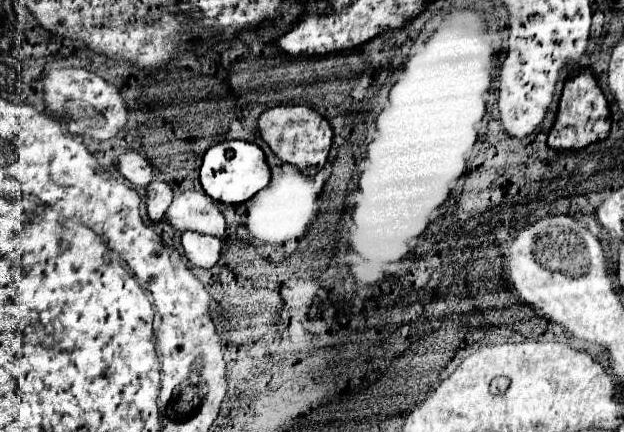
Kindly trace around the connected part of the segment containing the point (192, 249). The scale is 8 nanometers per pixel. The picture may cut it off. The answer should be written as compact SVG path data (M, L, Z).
M184 232L182 234L182 246L186 252L186 258L190 264L198 268L214 268L220 260L222 242L216 236L206 236L198 232Z

